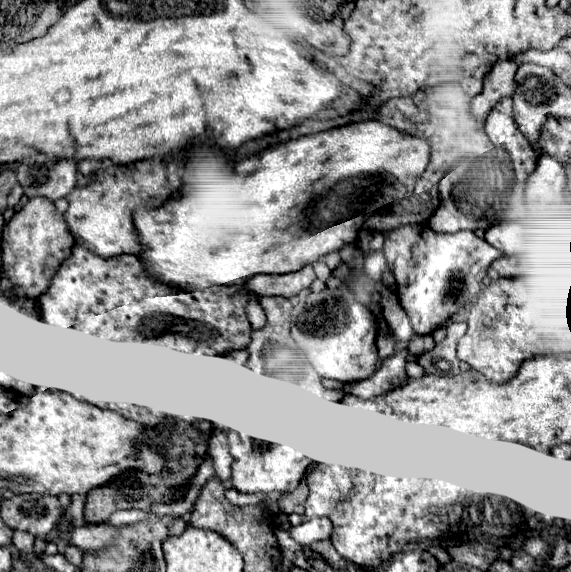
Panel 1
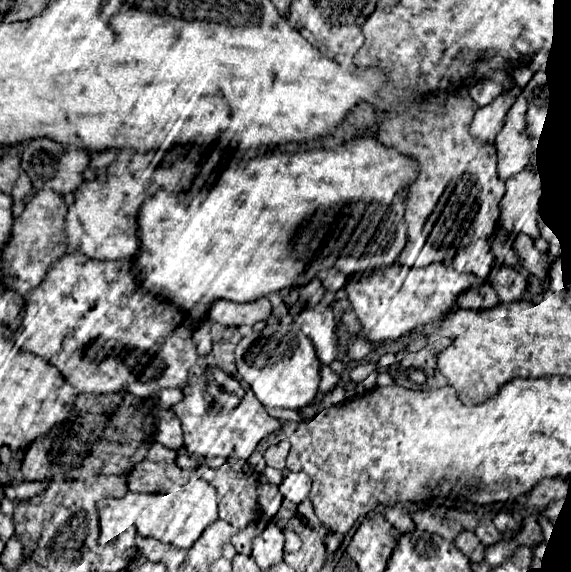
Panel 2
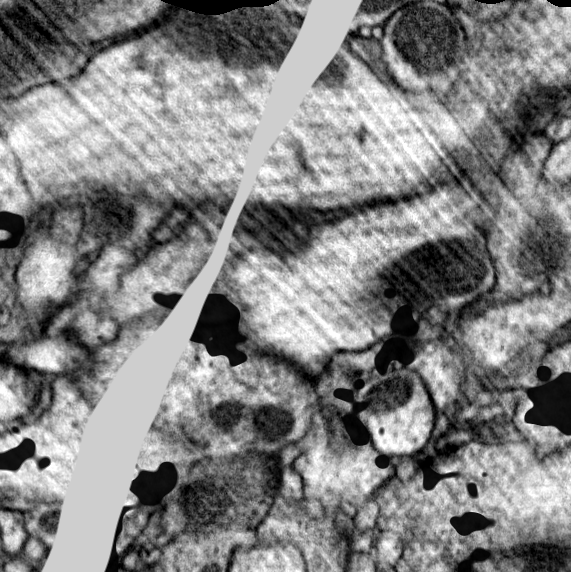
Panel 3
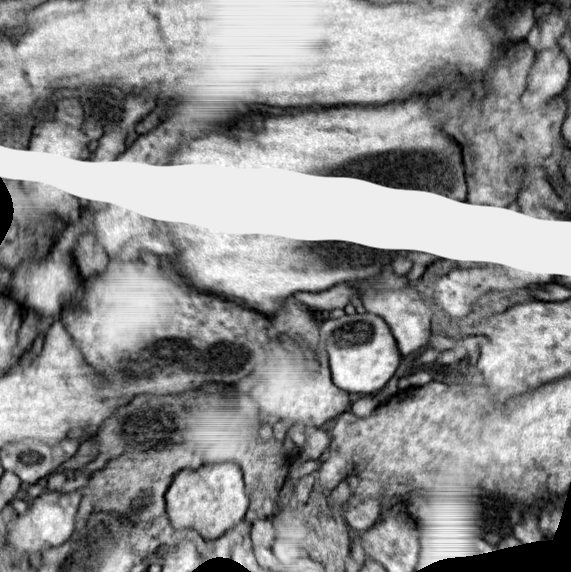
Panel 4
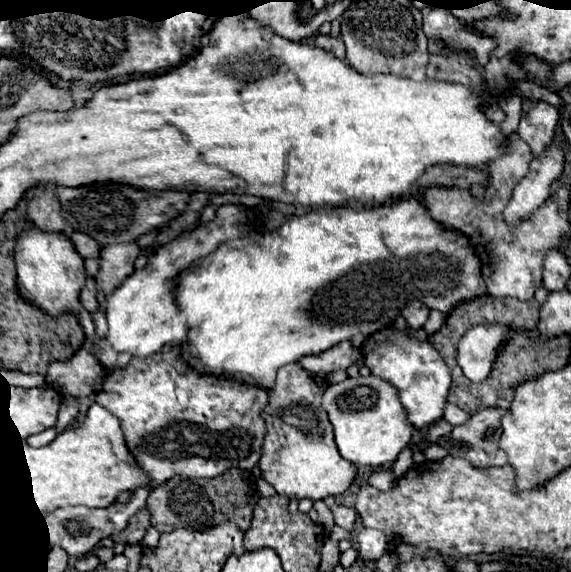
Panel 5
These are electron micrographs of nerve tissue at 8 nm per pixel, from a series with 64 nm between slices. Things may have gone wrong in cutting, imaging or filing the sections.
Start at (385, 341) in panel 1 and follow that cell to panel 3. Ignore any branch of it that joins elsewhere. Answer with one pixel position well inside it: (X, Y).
(442, 423)

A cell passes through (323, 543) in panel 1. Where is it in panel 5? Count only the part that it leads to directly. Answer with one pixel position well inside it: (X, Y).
(386, 565)

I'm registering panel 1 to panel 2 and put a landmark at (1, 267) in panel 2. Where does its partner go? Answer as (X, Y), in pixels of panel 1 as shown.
(4, 272)

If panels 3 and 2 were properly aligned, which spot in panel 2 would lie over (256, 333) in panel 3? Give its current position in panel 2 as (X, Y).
(140, 273)

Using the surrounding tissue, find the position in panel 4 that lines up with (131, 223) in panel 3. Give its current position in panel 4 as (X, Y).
(121, 118)

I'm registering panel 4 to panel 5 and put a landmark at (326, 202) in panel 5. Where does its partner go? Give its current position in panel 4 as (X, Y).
(315, 103)

